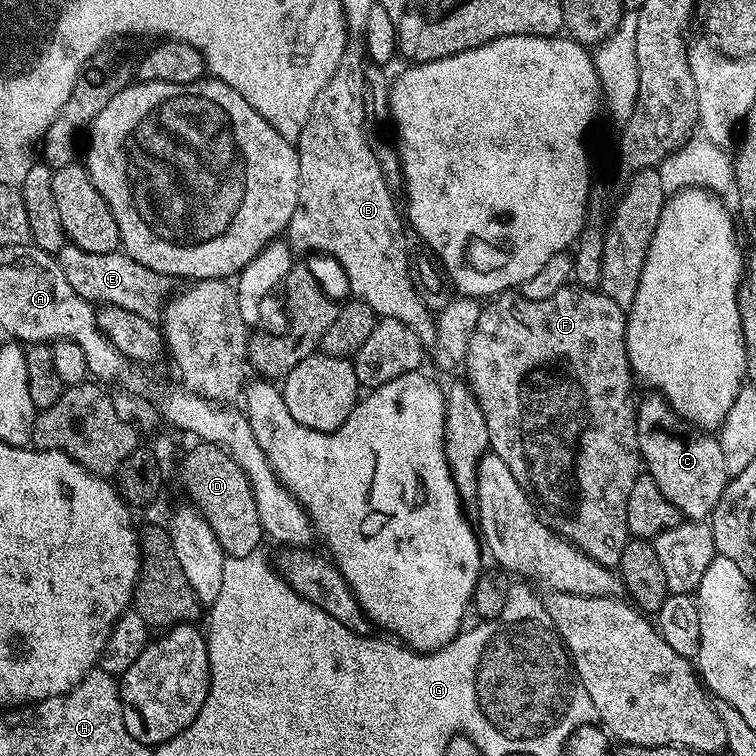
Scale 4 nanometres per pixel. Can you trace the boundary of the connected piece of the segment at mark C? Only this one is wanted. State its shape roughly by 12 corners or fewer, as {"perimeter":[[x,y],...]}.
{"perimeter":[[659,394],[639,401],[640,459],[685,521],[730,479],[719,439]]}

